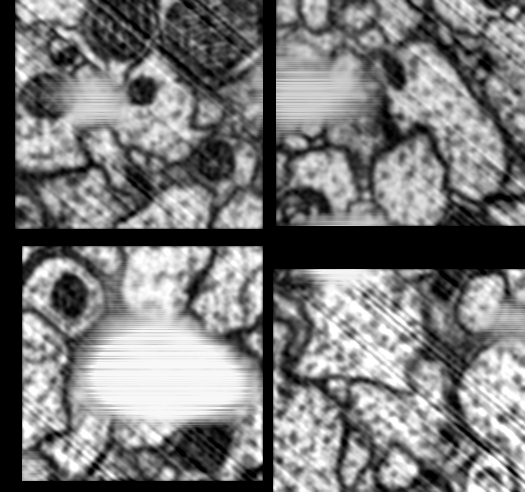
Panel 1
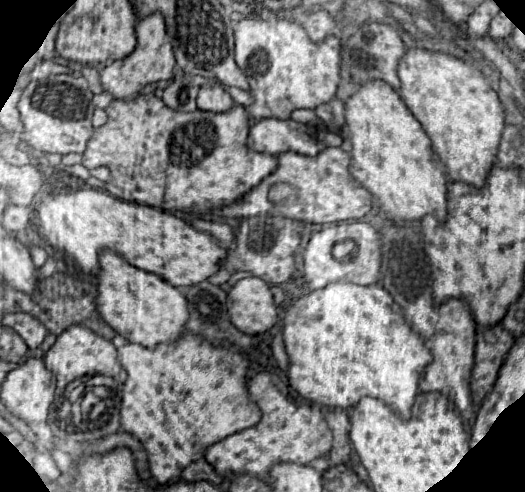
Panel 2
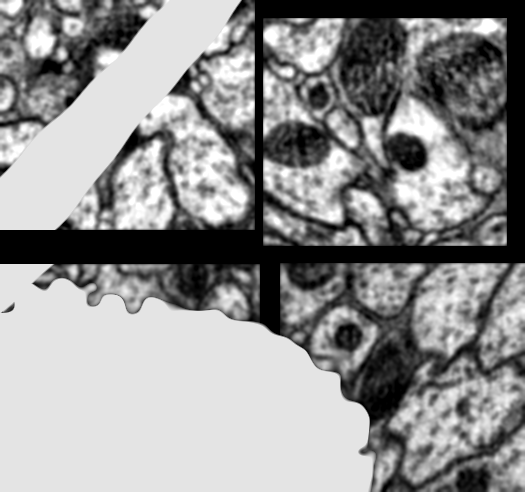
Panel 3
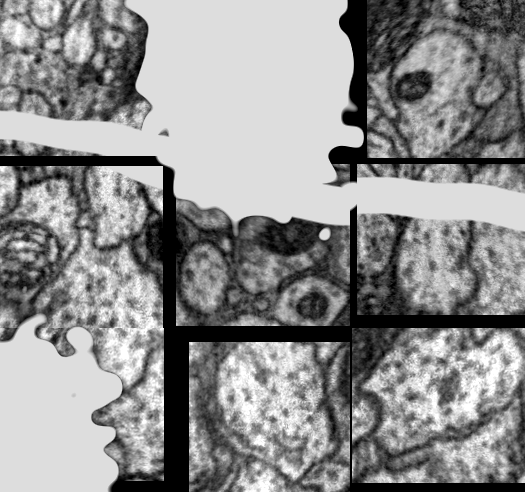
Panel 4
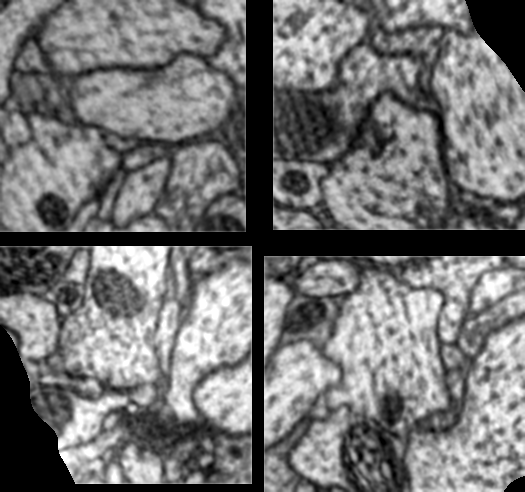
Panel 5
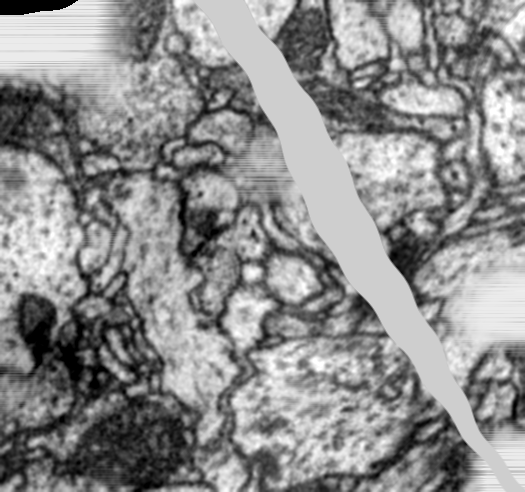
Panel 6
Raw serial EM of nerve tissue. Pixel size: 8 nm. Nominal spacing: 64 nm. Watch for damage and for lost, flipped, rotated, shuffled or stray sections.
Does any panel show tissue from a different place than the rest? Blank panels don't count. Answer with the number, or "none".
6

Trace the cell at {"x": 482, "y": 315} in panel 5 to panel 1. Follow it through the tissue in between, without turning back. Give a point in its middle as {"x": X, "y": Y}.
{"x": 356, "y": 457}

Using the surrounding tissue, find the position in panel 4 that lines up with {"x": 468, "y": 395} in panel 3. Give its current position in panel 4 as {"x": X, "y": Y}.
{"x": 452, "y": 372}

